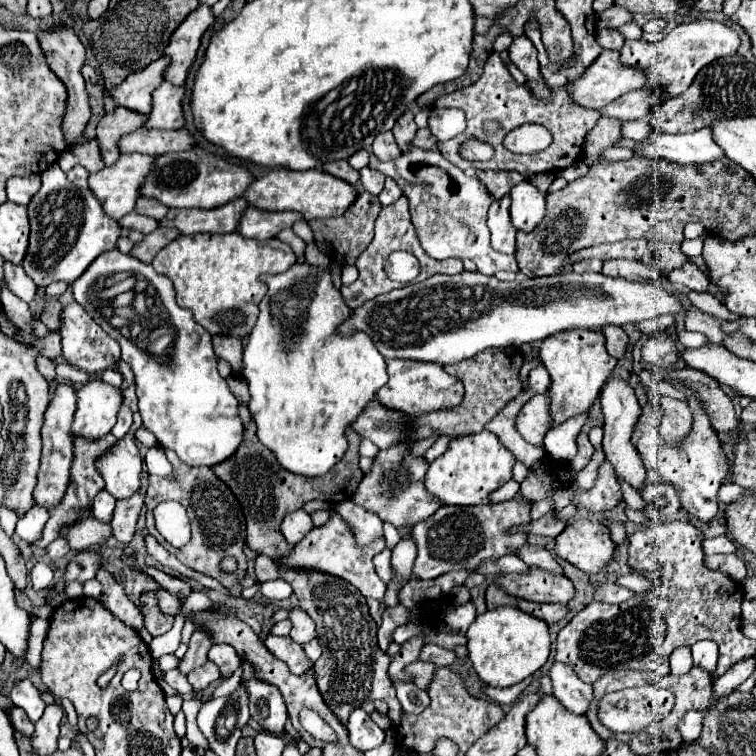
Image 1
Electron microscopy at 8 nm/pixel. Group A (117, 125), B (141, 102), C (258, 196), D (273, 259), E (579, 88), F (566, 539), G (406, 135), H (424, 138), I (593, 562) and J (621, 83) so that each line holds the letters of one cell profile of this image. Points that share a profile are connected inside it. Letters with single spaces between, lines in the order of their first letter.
A
B
C
D
E J
F I
G
H

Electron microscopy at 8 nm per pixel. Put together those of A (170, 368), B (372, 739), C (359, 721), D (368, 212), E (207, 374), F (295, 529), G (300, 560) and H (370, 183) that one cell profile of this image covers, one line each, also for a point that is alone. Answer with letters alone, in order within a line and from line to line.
A E
B C
D
F
G
H

